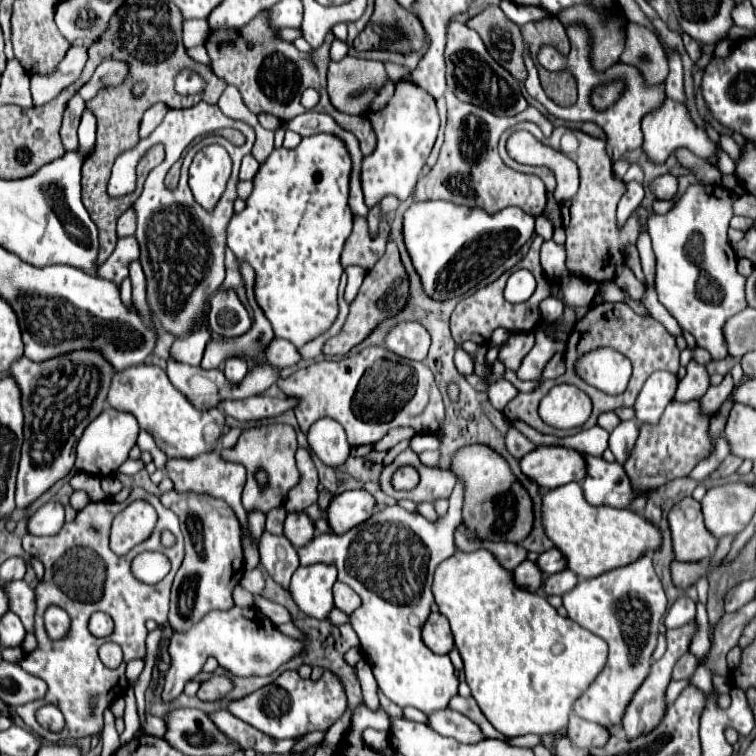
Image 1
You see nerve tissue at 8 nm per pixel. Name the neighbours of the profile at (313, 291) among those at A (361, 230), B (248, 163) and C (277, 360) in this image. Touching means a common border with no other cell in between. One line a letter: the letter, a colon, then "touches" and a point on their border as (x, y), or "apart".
A: touches (344, 243)
B: touches (256, 172)
C: touches (287, 340)

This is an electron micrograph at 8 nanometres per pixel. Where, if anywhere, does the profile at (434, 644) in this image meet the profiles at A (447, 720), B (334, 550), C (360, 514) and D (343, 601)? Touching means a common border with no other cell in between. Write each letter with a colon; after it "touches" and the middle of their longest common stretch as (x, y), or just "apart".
A: apart
B: touches (424, 642)
C: apart
D: apart

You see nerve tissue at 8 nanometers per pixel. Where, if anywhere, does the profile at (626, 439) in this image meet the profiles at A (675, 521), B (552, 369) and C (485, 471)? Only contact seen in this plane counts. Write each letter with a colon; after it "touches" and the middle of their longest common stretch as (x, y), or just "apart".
A: apart
B: apart
C: apart

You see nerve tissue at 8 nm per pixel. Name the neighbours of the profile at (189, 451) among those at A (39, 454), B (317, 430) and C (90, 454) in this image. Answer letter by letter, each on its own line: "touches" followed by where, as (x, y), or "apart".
A: touches (108, 388)
B: apart
C: touches (126, 412)

